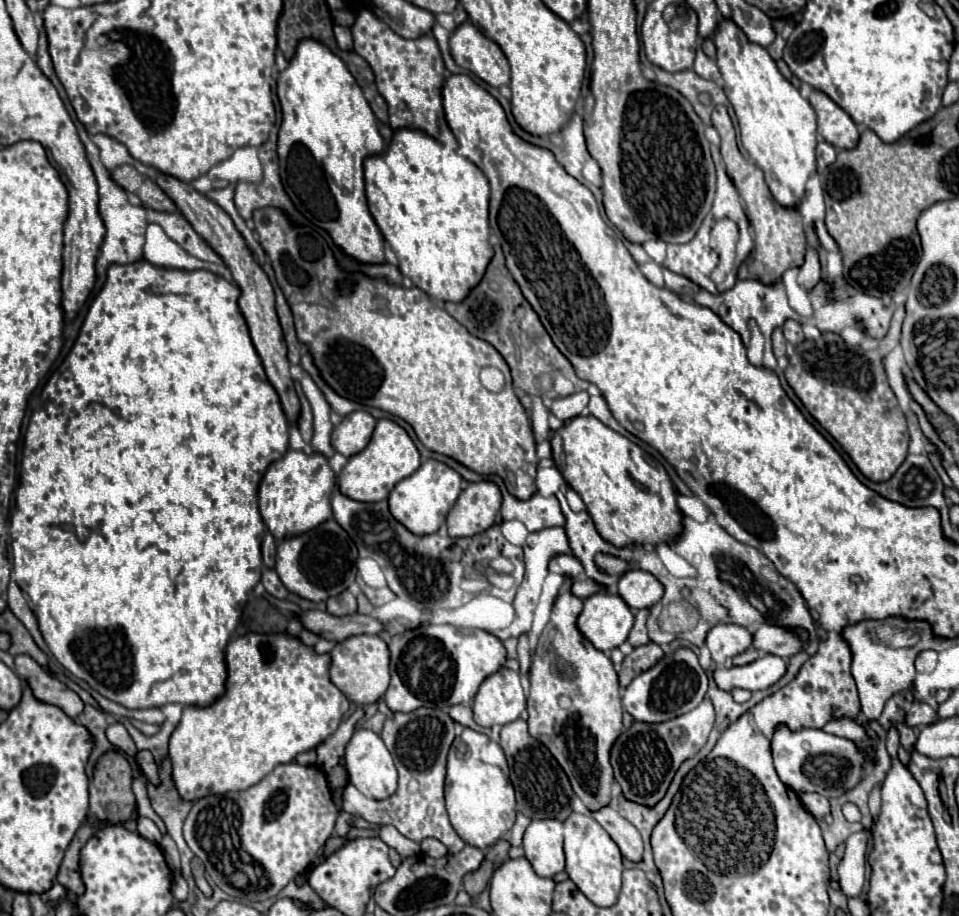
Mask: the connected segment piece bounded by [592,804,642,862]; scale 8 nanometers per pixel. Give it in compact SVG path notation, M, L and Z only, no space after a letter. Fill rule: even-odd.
M610 804L592 812L592 818L610 834L610 838L618 844L622 856L628 860L642 860L642 838L638 830L626 822Z

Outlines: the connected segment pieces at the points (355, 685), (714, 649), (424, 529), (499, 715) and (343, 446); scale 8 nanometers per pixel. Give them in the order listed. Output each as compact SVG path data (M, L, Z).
M368 634L350 636L344 642L336 644L330 656L332 656L330 678L346 694L346 698L350 698L350 702L364 706L384 696L390 682L390 652L388 644L380 636L368 636Z
M718 624L708 632L706 646L712 652L712 660L724 664L724 660L730 660L752 646L752 632L738 624Z
M426 460L412 476L400 480L390 492L390 512L414 534L434 534L446 520L446 514L454 506L458 494L462 492L462 478L450 466L438 460Z
M502 666L498 672L490 674L482 682L472 710L476 724L484 728L518 720L522 710L526 710L526 696L518 672Z
M366 410L350 412L332 432L332 446L346 458L358 454L370 442L376 420Z

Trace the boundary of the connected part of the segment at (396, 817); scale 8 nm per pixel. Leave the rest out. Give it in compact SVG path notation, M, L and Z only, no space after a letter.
M418 708L408 714L394 714L384 722L382 740L390 750L398 768L398 790L386 800L372 800L358 792L352 784L344 788L344 812L362 816L374 824L392 824L400 834L414 842L438 838L450 852L458 852L464 840L454 832L445 806L446 758L454 742L454 720L440 708Z

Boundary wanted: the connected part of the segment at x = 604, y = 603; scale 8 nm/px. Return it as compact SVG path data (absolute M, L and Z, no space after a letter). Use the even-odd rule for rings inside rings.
M598 592L584 600L578 628L598 650L610 652L612 648L618 648L626 642L632 626L632 608L618 594Z

